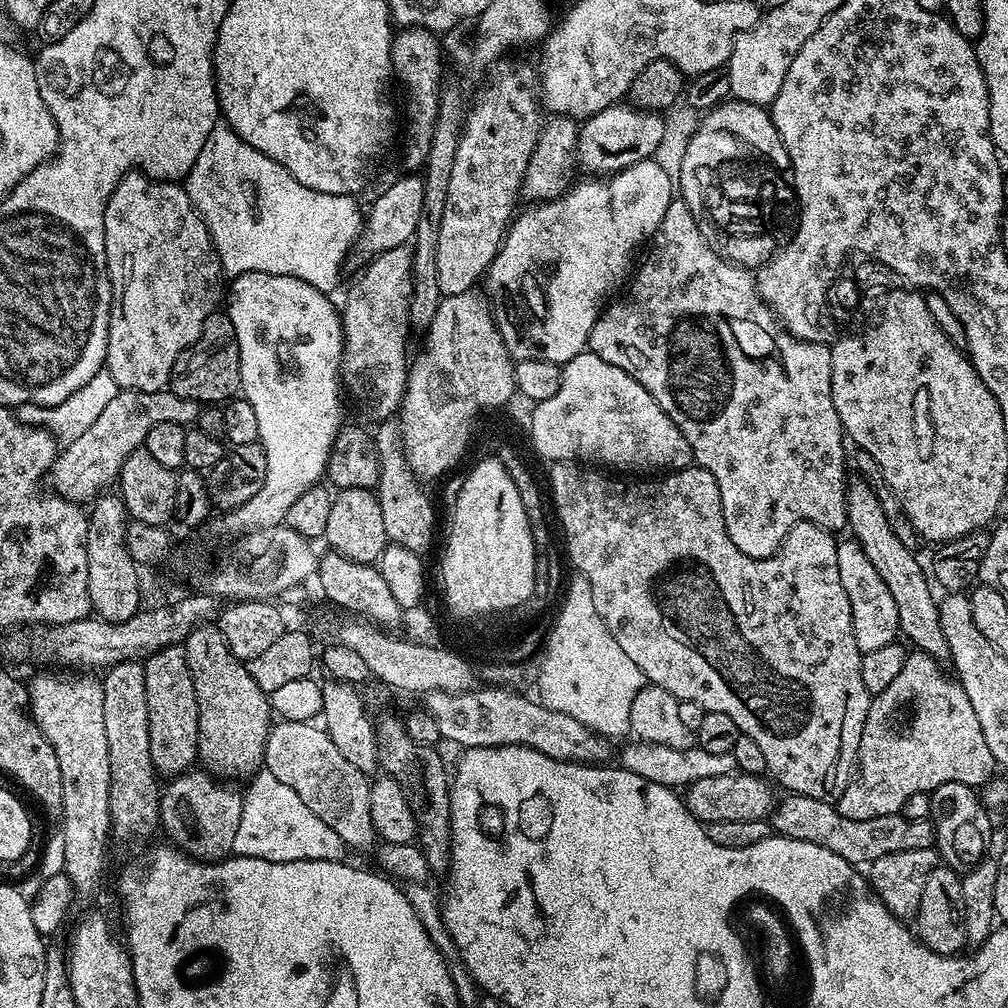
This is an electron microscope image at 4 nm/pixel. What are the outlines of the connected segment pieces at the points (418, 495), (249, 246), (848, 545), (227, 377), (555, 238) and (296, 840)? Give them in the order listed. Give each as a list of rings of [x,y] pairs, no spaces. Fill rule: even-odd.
[[[392,418],[379,421],[375,425],[374,435],[380,467],[380,480],[374,491],[376,501],[382,506],[382,522],[386,526],[388,539],[398,546],[406,546],[406,550],[411,552],[427,553],[427,548],[432,544],[432,535],[436,532],[436,512],[432,509],[431,498],[424,493],[425,485],[412,473],[404,457],[400,425]]]
[[[223,122],[210,130],[202,154],[198,154],[198,162],[182,187],[206,222],[225,277],[251,272],[286,274],[302,278],[323,292],[335,293],[344,259],[349,259],[362,227],[362,208],[360,212],[356,196],[322,194],[302,186],[294,174],[242,142]]]
[[[851,538],[841,539],[837,543],[838,574],[842,577],[842,586],[846,586],[846,598],[850,598],[850,614],[854,626],[854,642],[858,642],[860,653],[879,650],[882,646],[897,643],[900,636],[898,610],[894,607],[894,597],[890,594],[886,582],[866,556],[860,543]]]
[[[227,311],[211,312],[206,318],[202,334],[178,358],[172,367],[170,390],[182,398],[200,401],[204,406],[227,402],[240,392],[240,355],[234,334],[234,322]]]
[[[656,158],[639,160],[637,164],[631,164],[630,167],[624,168],[620,172],[611,173],[607,178],[588,178],[585,184],[573,183],[564,195],[556,197],[555,200],[533,203],[528,206],[524,213],[521,211],[509,223],[508,231],[504,233],[504,241],[500,243],[498,254],[492,259],[492,264],[486,273],[486,285],[488,284],[486,296],[490,301],[492,314],[496,318],[496,329],[500,331],[502,342],[506,346],[506,350],[511,354],[513,361],[545,360],[563,366],[569,364],[577,354],[587,349],[590,330],[594,330],[594,322],[600,317],[600,313],[604,311],[609,303],[610,295],[608,296],[608,291],[615,284],[622,283],[621,285],[623,285],[629,279],[634,268],[632,255],[639,250],[640,243],[643,240],[644,243],[651,241],[652,237],[656,235],[662,217],[666,215],[666,206],[670,206],[670,202],[674,198],[672,180],[668,177],[667,170],[658,161],[659,159]]]
[[[266,770],[257,772],[247,781],[247,784],[248,792],[243,793],[242,818],[238,822],[238,831],[232,847],[235,855],[262,858],[266,862],[278,862],[279,864],[303,860],[343,861],[345,859],[346,845],[342,842],[342,838],[338,838],[338,834],[334,834],[334,830],[330,830],[330,826],[326,826],[326,822],[322,822],[322,818],[318,818],[318,814],[314,814],[314,810],[310,810],[310,806],[306,806],[306,802],[302,802],[298,794],[294,794],[294,790],[290,790],[290,786],[278,782],[278,778],[274,778],[274,774]]]

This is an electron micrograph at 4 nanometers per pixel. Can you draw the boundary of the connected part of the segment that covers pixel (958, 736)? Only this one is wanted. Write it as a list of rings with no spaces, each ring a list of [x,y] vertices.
[[[909,651],[894,682],[890,682],[882,694],[871,697],[866,726],[862,726],[862,742],[858,746],[854,775],[839,800],[835,801],[837,810],[846,818],[865,820],[894,816],[910,794],[931,794],[948,782],[964,783],[976,790],[992,779],[998,762],[994,754],[990,754],[990,746],[986,746],[978,714],[974,714],[974,706],[970,706],[970,698],[966,698],[966,690],[962,690],[960,681],[951,675],[943,676],[940,668],[941,665],[930,654]]]

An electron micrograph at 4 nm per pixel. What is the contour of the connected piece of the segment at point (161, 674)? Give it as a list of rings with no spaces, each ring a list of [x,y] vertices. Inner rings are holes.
[[[172,644],[143,661],[146,678],[146,710],[150,730],[150,758],[157,773],[175,778],[191,769],[198,760],[200,727],[198,698],[194,694],[194,678],[179,644]]]

